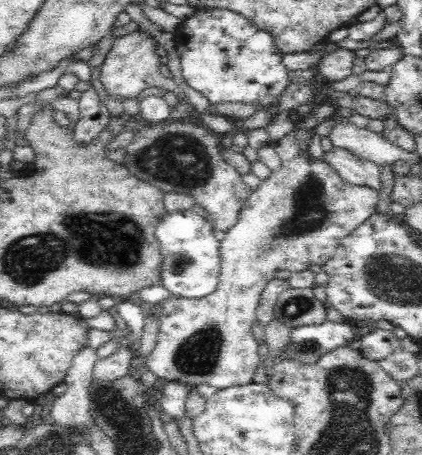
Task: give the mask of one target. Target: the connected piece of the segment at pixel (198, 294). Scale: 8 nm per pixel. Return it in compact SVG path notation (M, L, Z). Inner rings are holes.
M191 209L175 211L175 213L168 213L163 221L158 223L155 235L161 243L163 254L161 285L171 295L177 298L203 299L215 291L220 278L220 236L215 233L211 221L207 221Z

